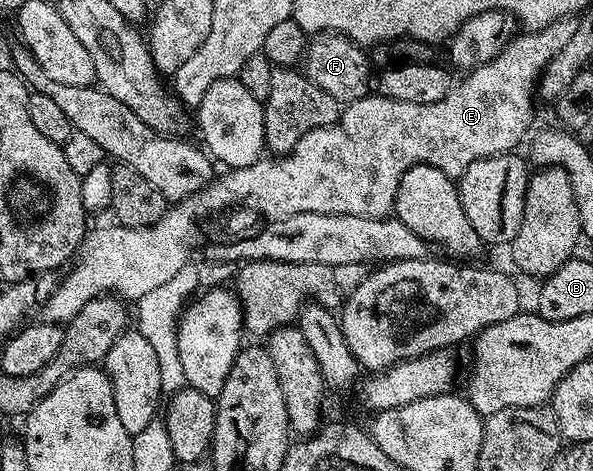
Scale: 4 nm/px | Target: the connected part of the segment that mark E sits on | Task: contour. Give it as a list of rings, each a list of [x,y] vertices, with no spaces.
[[[562,17],[543,29],[526,30],[525,35],[510,38],[495,58],[474,67],[462,78],[465,79],[462,83],[461,80],[454,82],[453,88],[447,93],[447,97],[443,97],[443,101],[431,101],[431,105],[391,101],[380,93],[364,95],[362,99],[348,104],[331,126],[313,129],[311,133],[307,133],[287,155],[262,157],[246,167],[226,170],[226,175],[218,174],[194,195],[170,206],[163,218],[149,227],[112,225],[113,227],[97,227],[94,231],[92,228],[81,240],[79,258],[68,268],[69,276],[62,278],[56,291],[45,300],[44,322],[62,325],[69,323],[75,313],[79,313],[79,309],[87,305],[87,301],[100,295],[112,293],[122,300],[136,301],[151,293],[151,289],[159,289],[159,285],[164,285],[175,273],[179,273],[179,269],[183,269],[185,263],[190,262],[190,248],[185,243],[181,244],[181,239],[191,240],[206,212],[216,207],[226,207],[231,201],[247,201],[250,205],[255,205],[259,213],[275,218],[290,216],[291,213],[327,213],[384,219],[394,214],[393,202],[397,196],[399,181],[403,173],[407,173],[407,169],[422,163],[431,165],[450,177],[459,177],[465,172],[467,165],[475,165],[475,161],[510,154],[516,148],[513,146],[525,134],[530,134],[533,95],[535,99],[541,74],[545,72],[555,53],[561,52],[569,44],[576,28],[576,18]]]

